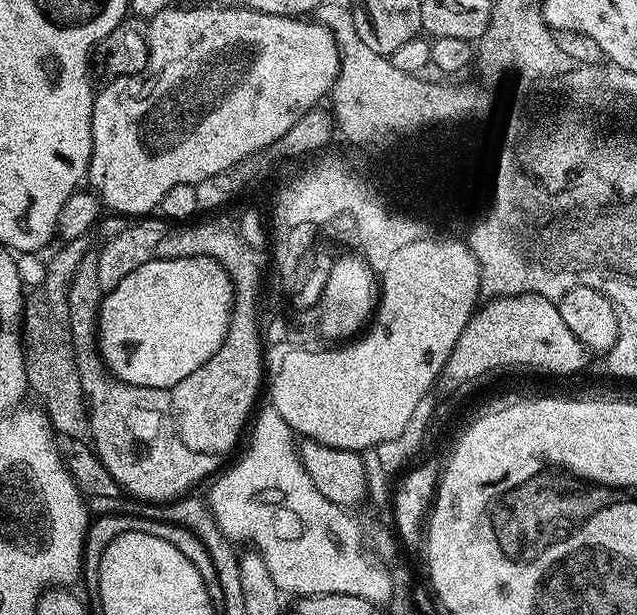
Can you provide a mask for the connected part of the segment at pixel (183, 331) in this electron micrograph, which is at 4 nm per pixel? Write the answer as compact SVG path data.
M208 257L155 259L144 263L144 267L136 267L136 271L132 271L132 275L124 275L124 279L120 279L120 283L116 283L116 287L103 296L102 303L98 307L96 349L100 354L103 366L108 370L111 377L126 381L129 385L135 385L136 387L152 387L153 389L170 391L173 390L176 383L188 379L188 375L192 375L192 371L196 371L201 365L208 363L208 359L212 359L212 355L216 355L216 351L220 351L230 326L230 318L235 309L234 287L230 281L229 271L216 259Z

